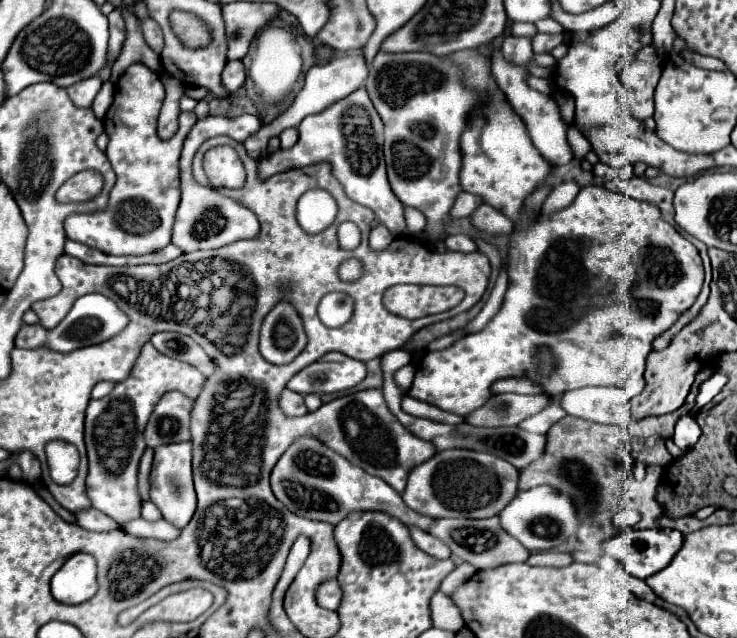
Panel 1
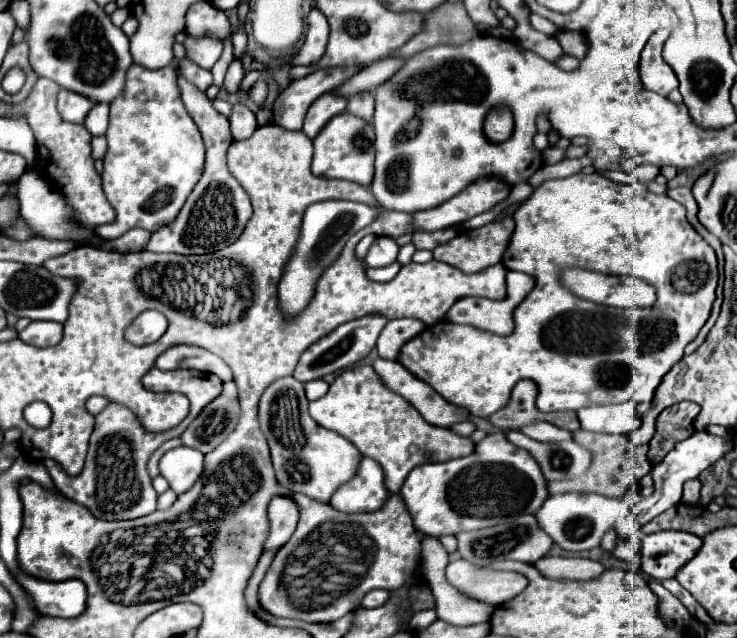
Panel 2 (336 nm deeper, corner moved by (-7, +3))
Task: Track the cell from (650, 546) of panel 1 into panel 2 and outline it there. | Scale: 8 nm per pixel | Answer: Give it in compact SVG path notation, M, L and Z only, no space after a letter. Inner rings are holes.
M655 532L643 538L643 572L655 580L675 578L701 548L701 538L687 532Z

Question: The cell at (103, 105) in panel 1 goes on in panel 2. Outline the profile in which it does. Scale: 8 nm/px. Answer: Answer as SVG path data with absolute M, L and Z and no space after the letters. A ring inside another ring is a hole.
M95 104L85 118L85 128L91 132L91 136L103 136L107 132L107 124L109 124L109 106Z

